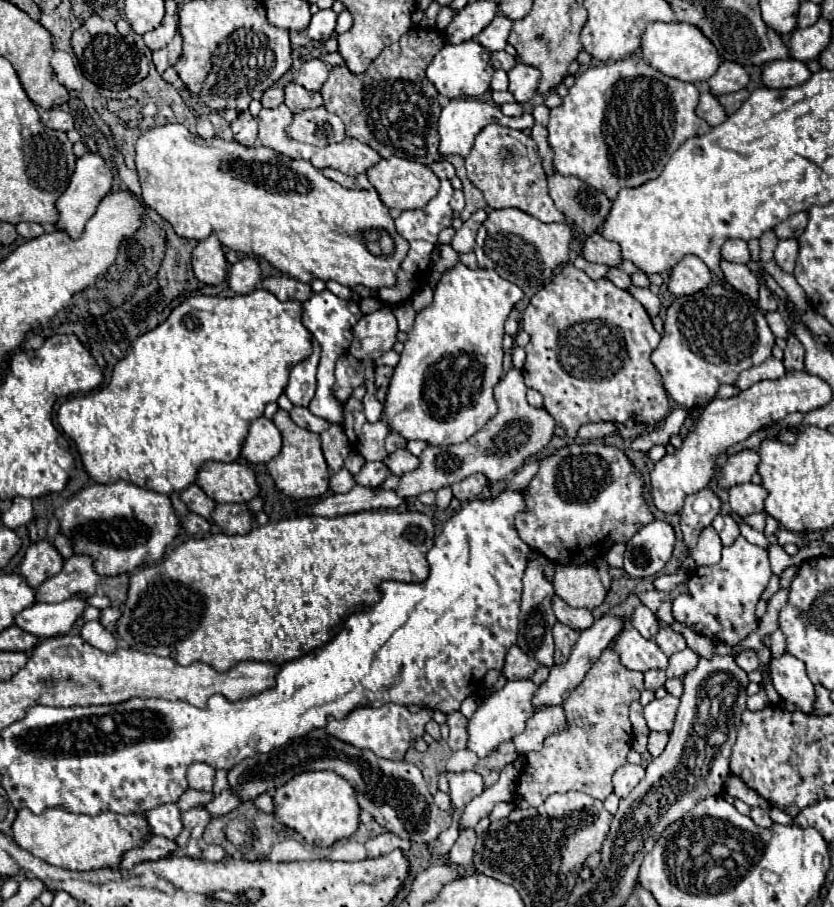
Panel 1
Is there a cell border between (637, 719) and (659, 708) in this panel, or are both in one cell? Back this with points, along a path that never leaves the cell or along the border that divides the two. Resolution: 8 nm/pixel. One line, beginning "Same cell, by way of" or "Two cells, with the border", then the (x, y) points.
Two cells, with the border (643, 706), (643, 714), (646, 718), (646, 723), (648, 724), (648, 727), (650, 728), (651, 732)

